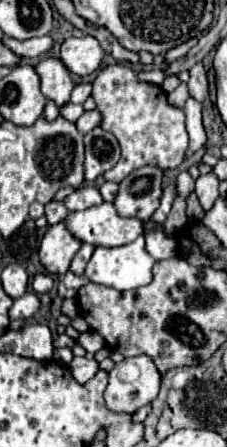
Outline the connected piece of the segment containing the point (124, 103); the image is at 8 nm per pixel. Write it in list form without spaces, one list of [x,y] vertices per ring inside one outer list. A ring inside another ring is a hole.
[[[113,63],[103,67],[95,77],[91,97],[95,99],[97,111],[103,117],[101,127],[113,133],[121,145],[121,159],[103,175],[105,181],[121,183],[131,171],[145,165],[167,171],[183,163],[189,143],[189,135],[185,131],[185,113],[167,101],[167,93],[159,85],[143,83],[137,79],[137,73],[131,67]]]

